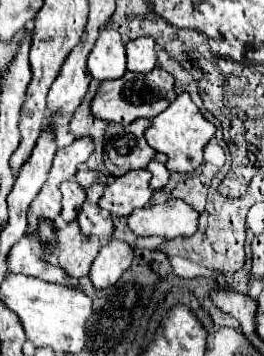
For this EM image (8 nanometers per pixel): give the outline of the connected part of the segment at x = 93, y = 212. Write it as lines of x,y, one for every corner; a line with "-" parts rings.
92,185
86,189
86,201
82,209
78,211
78,223
80,223
80,233
86,237
106,237
110,239
114,233
114,223
112,217
106,209
98,207
98,199
104,193
104,185

